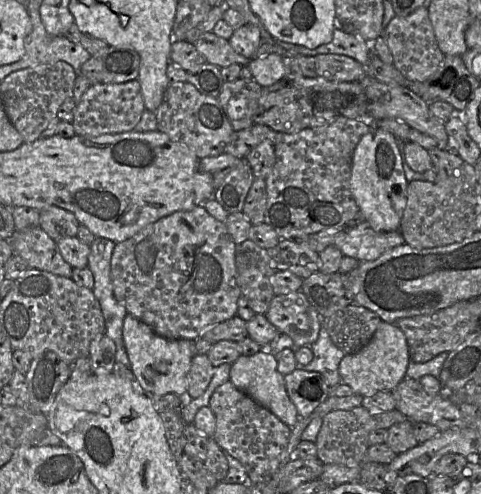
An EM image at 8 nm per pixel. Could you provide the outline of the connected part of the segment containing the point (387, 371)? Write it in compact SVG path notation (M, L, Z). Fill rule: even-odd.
M381 322L369 343L353 354L346 354L339 364L339 374L343 383L356 393L371 396L378 391L394 391L406 377L410 363L406 337L396 324Z

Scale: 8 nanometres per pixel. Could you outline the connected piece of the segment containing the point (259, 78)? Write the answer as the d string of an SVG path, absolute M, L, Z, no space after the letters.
M268 54L266 56L250 59L246 65L252 78L261 86L269 86L284 77L287 71L287 61L295 55Z

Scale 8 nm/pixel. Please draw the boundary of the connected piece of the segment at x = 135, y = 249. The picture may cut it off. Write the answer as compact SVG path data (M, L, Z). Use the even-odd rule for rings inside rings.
M203 207L176 211L115 244L110 263L114 296L128 313L147 324L159 336L195 341L209 328L237 314L241 290L237 284L235 249L236 244L225 223L216 220Z

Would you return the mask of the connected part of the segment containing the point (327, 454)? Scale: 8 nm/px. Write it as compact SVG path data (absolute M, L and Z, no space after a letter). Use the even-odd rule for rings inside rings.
M362 405L350 410L332 410L322 419L321 429L315 442L317 459L325 465L339 464L347 467L360 466L365 460L370 432L377 428L388 429L394 424L408 420L397 408L385 412L373 412Z

